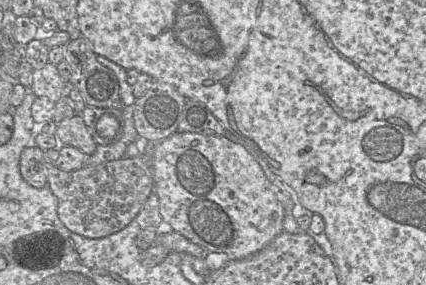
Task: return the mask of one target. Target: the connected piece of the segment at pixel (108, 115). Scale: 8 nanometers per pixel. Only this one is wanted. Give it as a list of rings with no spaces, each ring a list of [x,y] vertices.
[[[85,107],[80,114],[97,145],[110,145],[122,136],[122,109]]]

